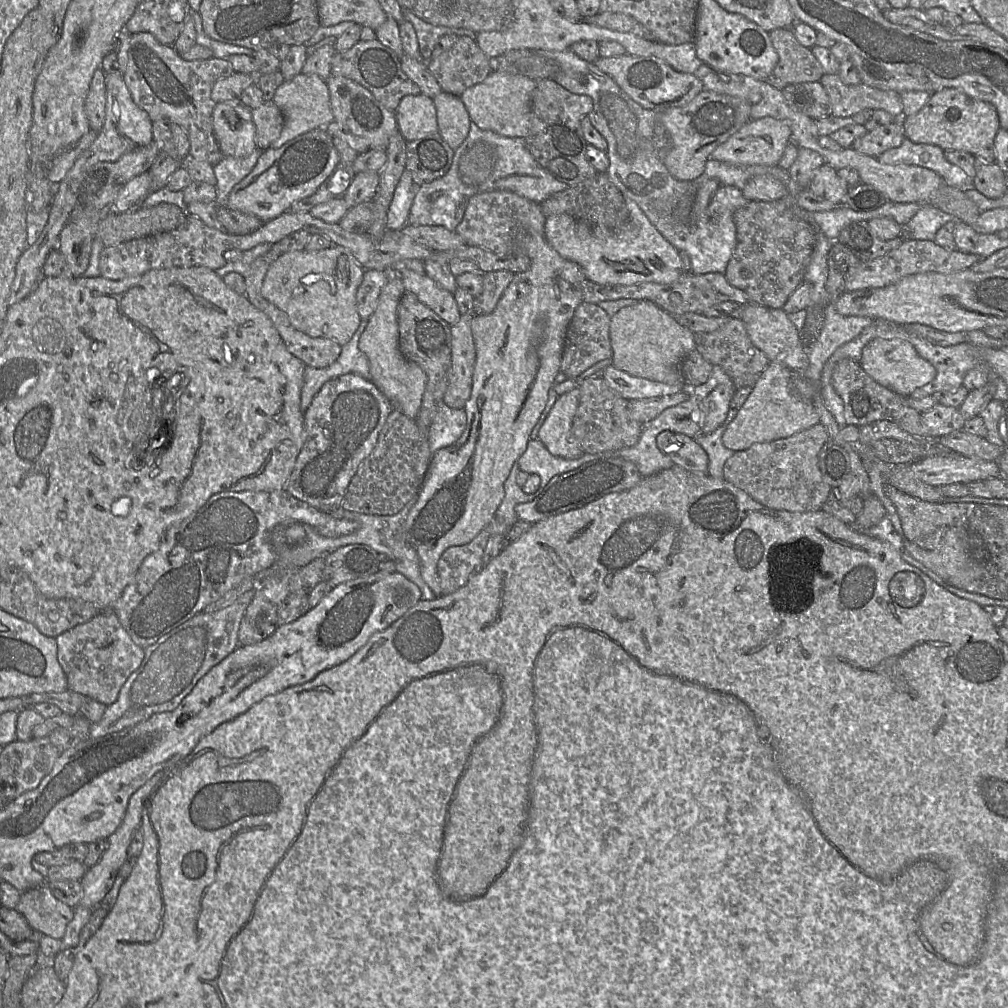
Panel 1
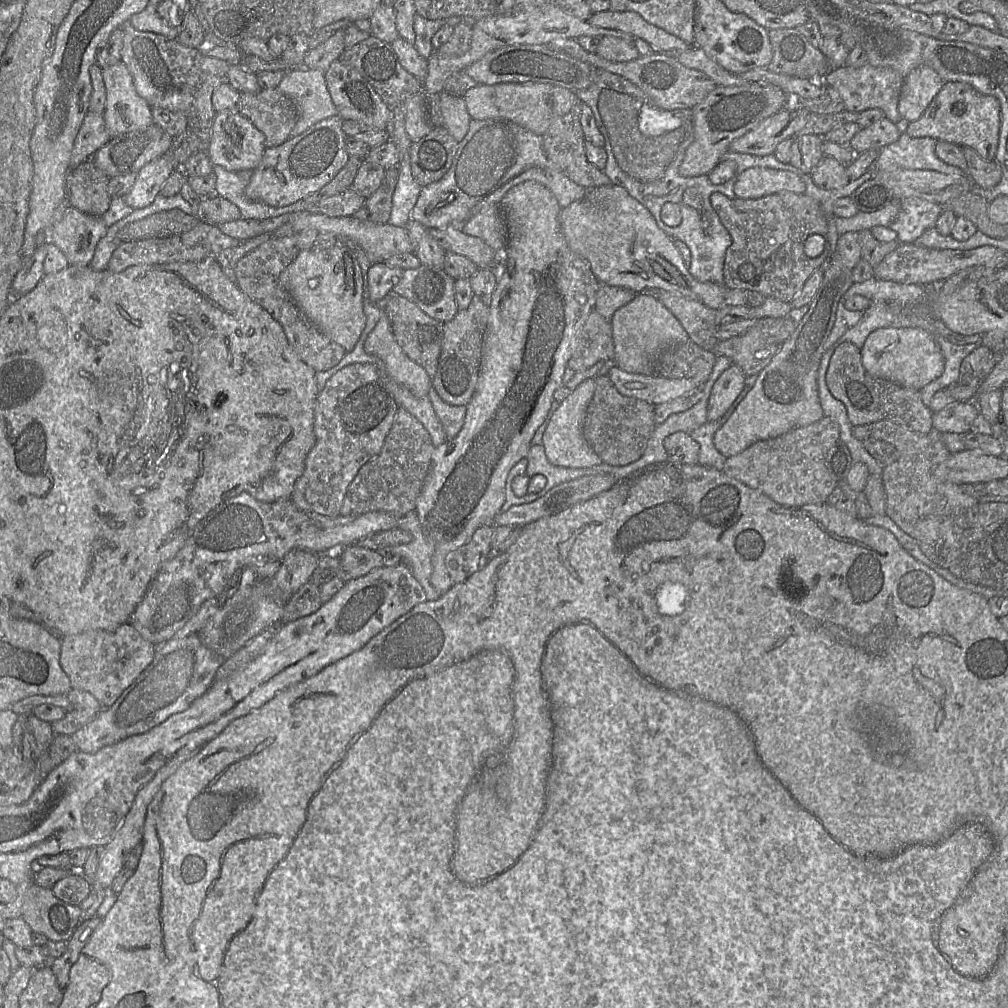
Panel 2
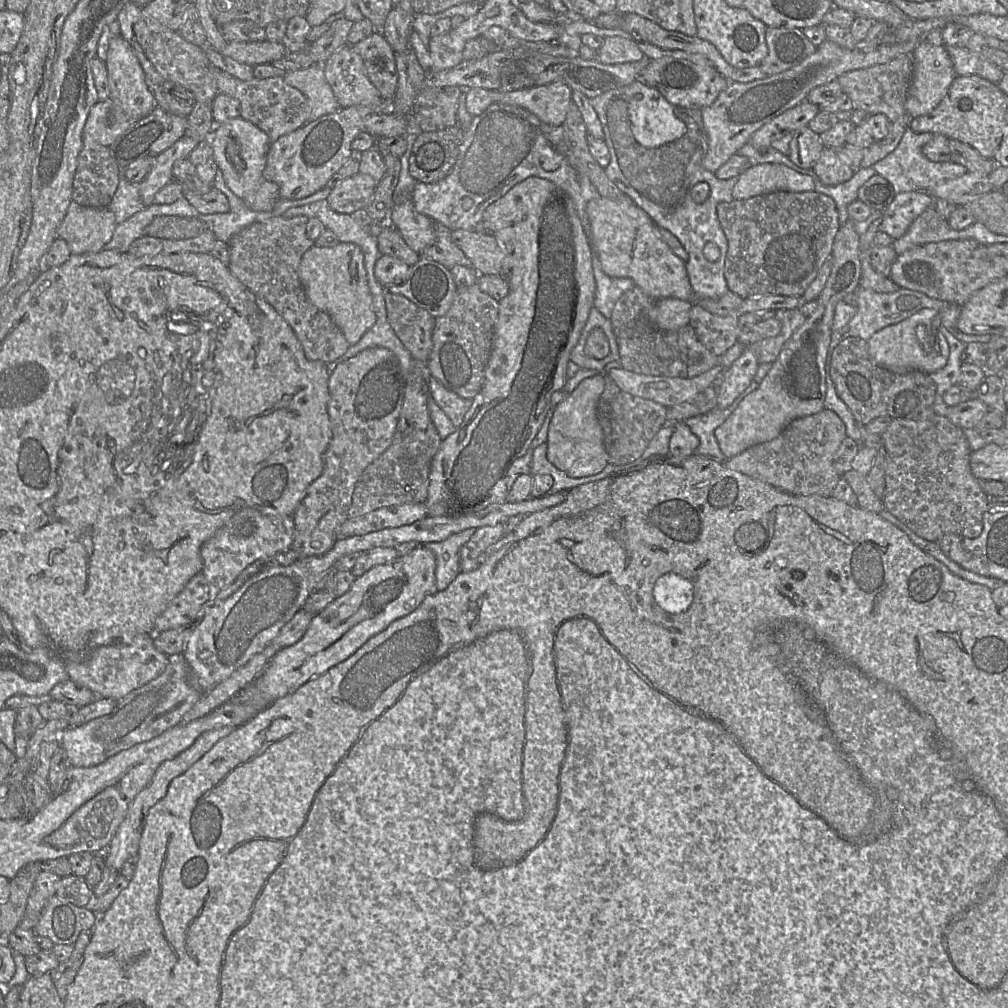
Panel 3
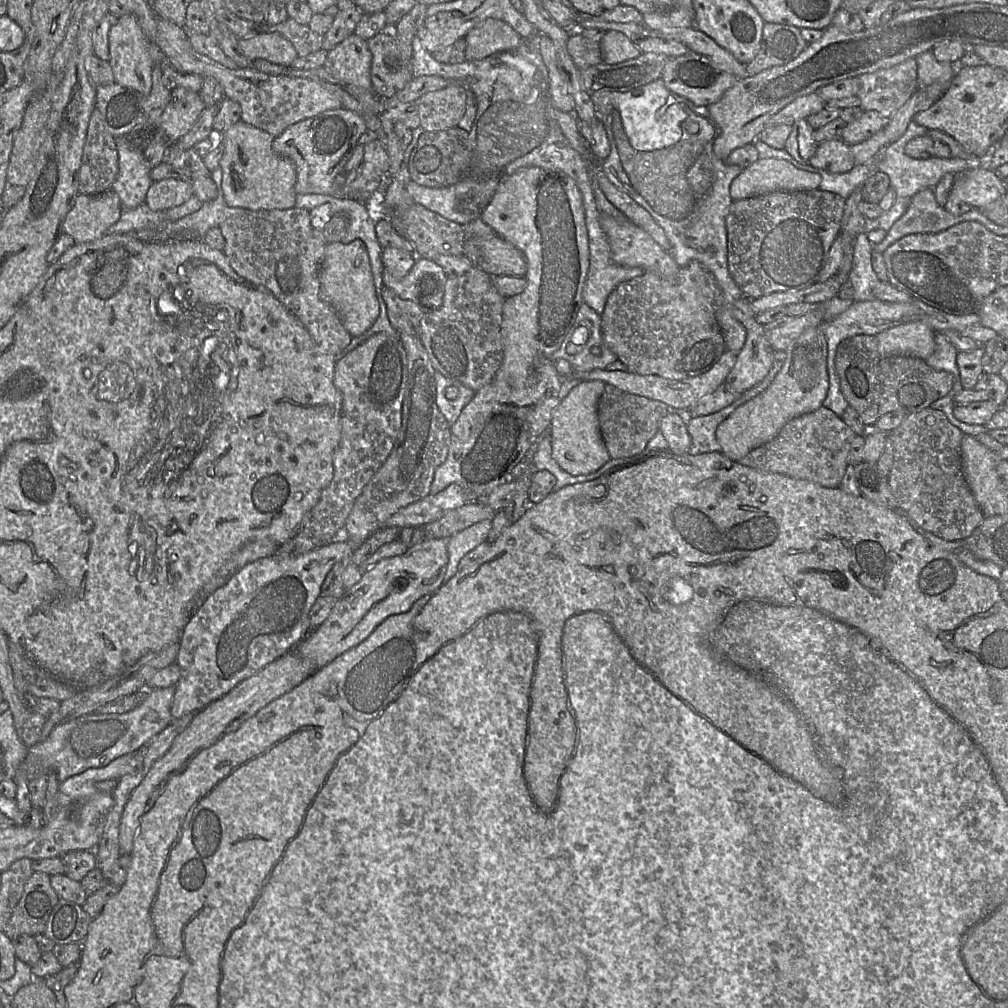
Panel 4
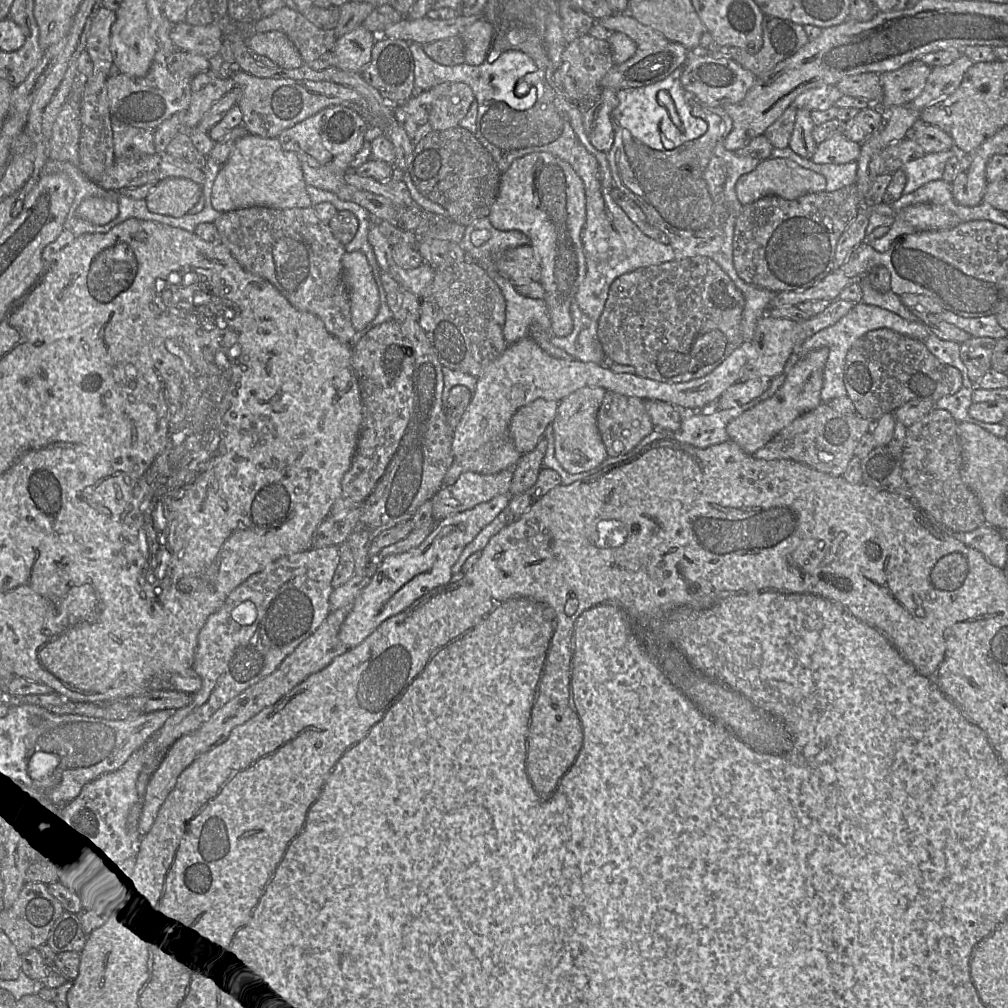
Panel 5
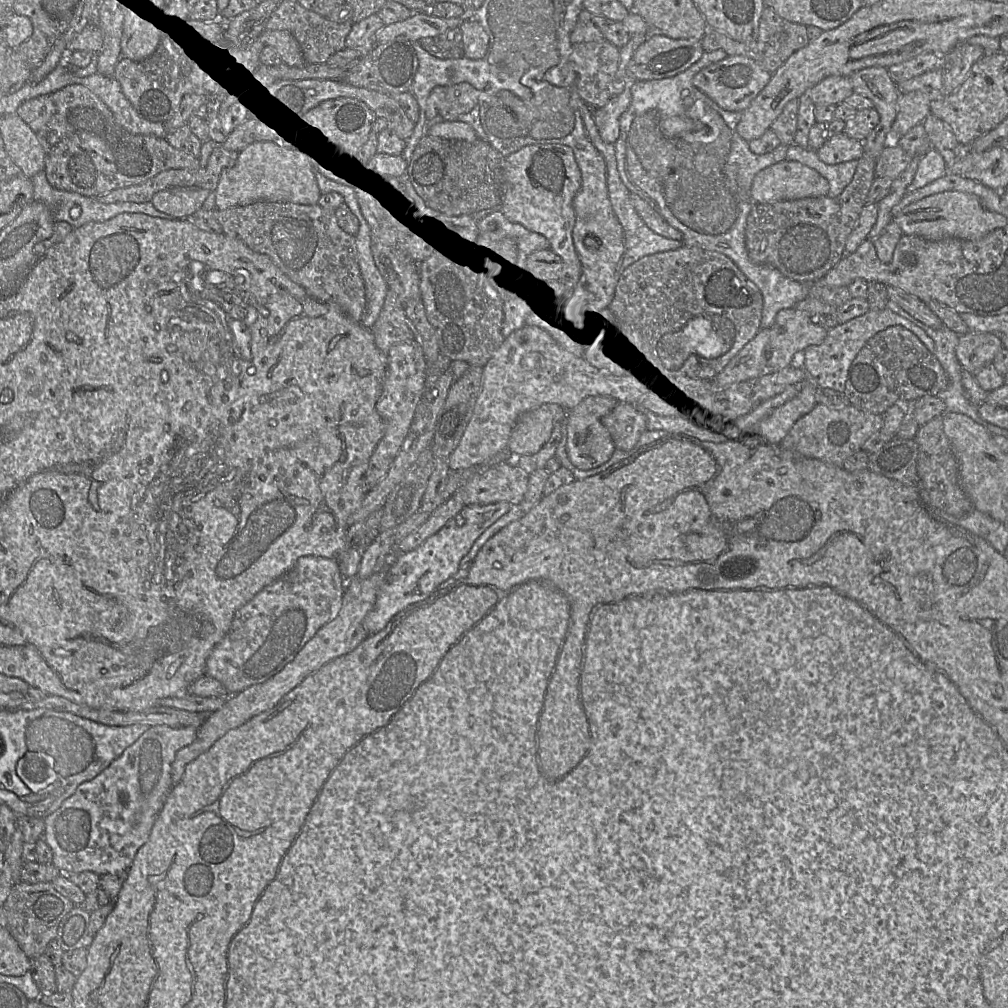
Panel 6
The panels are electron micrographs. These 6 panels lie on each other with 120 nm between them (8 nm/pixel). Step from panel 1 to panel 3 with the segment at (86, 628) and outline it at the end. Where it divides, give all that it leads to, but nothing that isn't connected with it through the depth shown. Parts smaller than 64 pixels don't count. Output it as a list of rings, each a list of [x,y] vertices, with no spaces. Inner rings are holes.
[[[138,634],[131,642],[101,646],[94,649],[81,662],[65,663],[68,679],[77,686],[87,688],[96,698],[118,701],[131,691],[157,678],[168,665],[166,655],[159,652],[150,634]]]

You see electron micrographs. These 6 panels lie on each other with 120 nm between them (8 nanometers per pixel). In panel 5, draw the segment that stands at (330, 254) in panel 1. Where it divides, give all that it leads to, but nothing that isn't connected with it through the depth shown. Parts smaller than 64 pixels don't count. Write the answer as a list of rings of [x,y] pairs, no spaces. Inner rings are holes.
[[[360,251],[346,252],[342,257],[342,267],[350,294],[352,325],[360,331],[378,313],[380,298],[377,284],[366,256]]]

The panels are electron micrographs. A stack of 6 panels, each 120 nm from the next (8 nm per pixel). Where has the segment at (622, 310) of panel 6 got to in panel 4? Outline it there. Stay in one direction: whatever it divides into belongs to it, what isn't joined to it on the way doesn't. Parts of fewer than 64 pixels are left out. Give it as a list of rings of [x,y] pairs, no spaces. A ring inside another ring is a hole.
[[[691,261],[680,267],[675,281],[667,281],[655,272],[646,271],[640,276],[620,283],[608,296],[605,309],[601,314],[601,332],[606,346],[626,365],[627,371],[639,375],[658,375],[669,380],[684,380],[699,376],[710,370],[726,351],[723,333],[716,319],[716,311],[721,305],[722,292],[710,270],[698,261]]]

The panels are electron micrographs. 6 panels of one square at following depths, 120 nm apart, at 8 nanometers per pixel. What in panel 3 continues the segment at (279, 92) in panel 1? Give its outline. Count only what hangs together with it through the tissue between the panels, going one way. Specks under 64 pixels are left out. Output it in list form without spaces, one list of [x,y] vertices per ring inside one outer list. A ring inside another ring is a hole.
[[[314,64],[306,69],[287,72],[283,78],[289,86],[298,89],[307,97],[312,109],[308,122],[342,109],[325,78],[321,64]]]

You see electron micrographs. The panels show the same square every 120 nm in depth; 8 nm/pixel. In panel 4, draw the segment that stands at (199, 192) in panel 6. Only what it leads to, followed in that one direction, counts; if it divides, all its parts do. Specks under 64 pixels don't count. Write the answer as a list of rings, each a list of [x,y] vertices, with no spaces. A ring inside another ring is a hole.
[[[166,178],[151,184],[145,202],[151,210],[165,212],[184,204],[192,195],[191,186],[185,181]]]

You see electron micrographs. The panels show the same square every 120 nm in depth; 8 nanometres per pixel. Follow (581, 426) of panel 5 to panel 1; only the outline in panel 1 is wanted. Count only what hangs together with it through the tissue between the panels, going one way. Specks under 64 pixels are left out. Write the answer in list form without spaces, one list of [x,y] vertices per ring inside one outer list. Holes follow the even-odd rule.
[[[578,386],[560,395],[538,432],[538,439],[553,456],[576,459],[584,454],[572,433],[572,423],[580,400]]]

